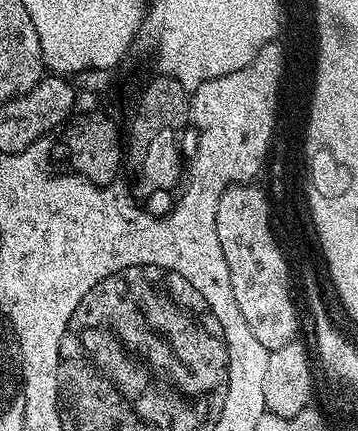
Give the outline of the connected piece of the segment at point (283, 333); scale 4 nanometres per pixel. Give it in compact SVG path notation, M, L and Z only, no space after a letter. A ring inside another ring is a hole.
M239 183L227 187L218 198L216 216L218 246L226 258L226 270L234 290L234 302L250 326L250 334L266 349L281 348L293 343L298 333L293 329L292 305L288 302L284 283L284 264L273 248L265 220L265 204L260 192L244 188Z

